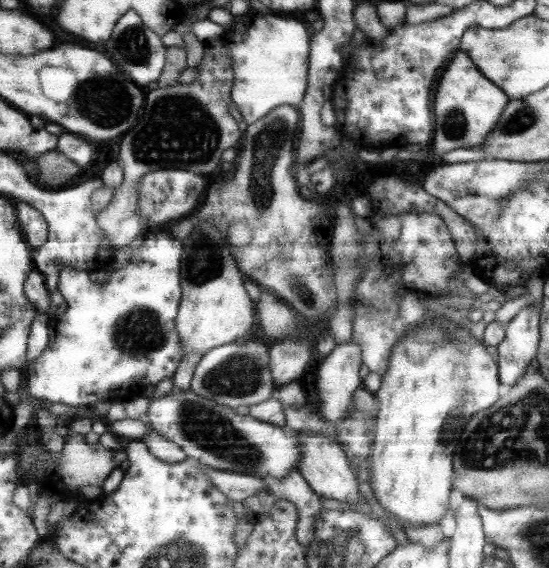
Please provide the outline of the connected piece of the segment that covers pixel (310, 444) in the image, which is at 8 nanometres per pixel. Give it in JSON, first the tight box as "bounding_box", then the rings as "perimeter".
{"bounding_box":[297,432,363,506],"perimeter":[[[300,432],[298,436],[301,440],[303,458],[301,458],[297,470],[309,482],[310,489],[322,498],[333,498],[338,502],[347,502],[350,506],[357,506],[363,500],[363,496],[358,489],[360,479],[351,469],[347,454],[338,445],[338,441],[334,442],[331,438],[309,434],[309,432]]]}

